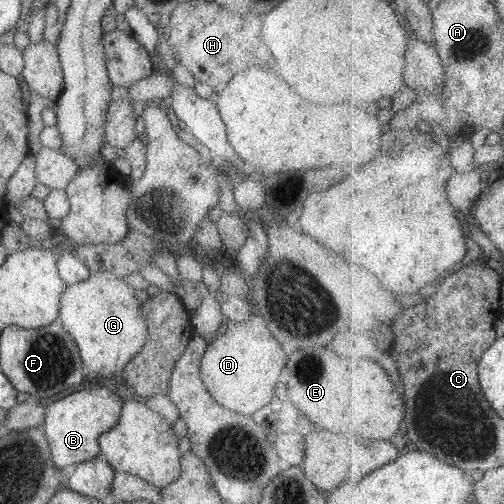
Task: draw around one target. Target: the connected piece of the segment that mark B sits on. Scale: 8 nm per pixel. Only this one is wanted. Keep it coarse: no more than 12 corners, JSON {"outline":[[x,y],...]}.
{"outline":[[107,388],[47,405],[42,426],[53,464],[95,459],[124,397]]}

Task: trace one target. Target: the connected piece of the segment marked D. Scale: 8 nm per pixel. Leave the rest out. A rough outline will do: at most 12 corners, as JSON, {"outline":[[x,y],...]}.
{"outline":[[252,313],[207,345],[200,377],[216,403],[251,415],[287,356]]}

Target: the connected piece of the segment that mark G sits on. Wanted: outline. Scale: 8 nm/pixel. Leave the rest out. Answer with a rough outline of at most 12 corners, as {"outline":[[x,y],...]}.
{"outline":[[112,272],[67,285],[58,318],[85,369],[120,376],[147,336]]}

